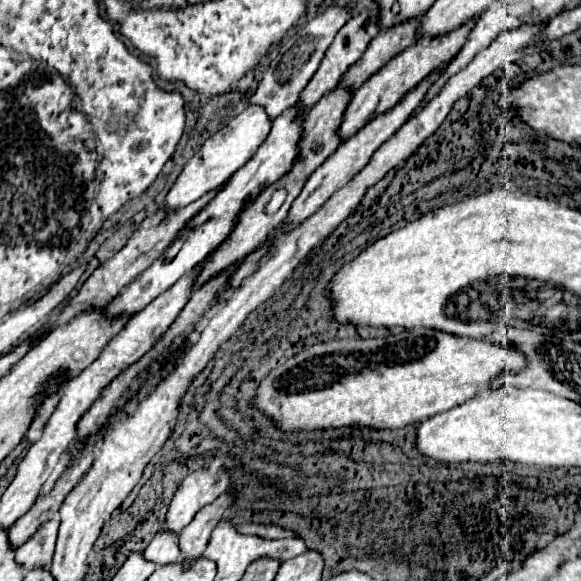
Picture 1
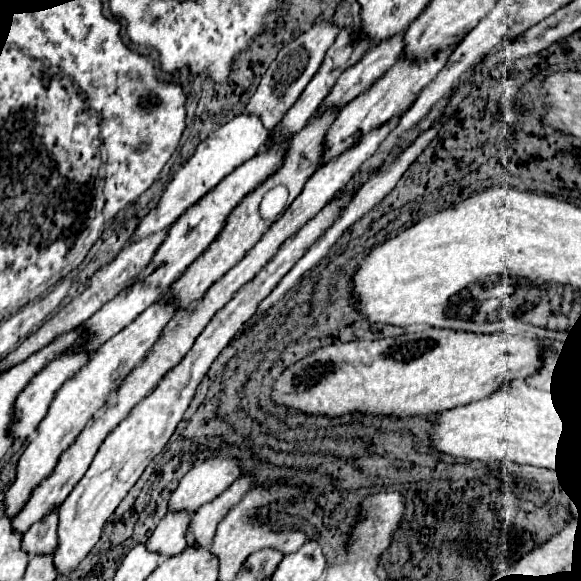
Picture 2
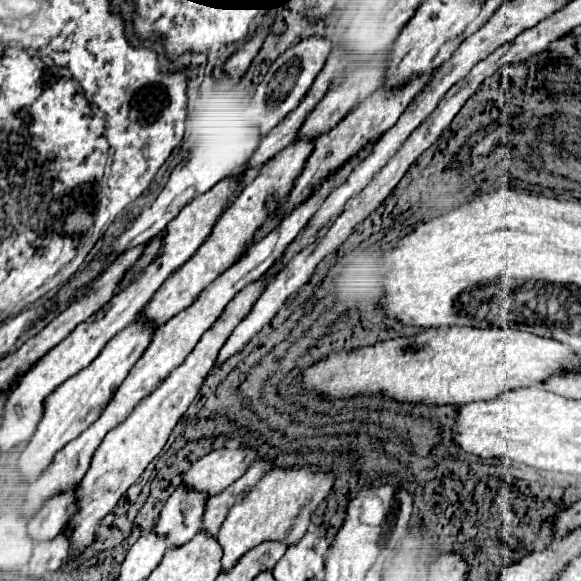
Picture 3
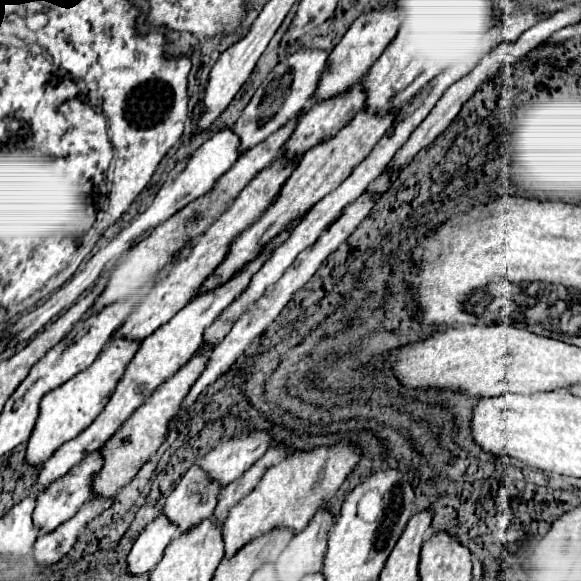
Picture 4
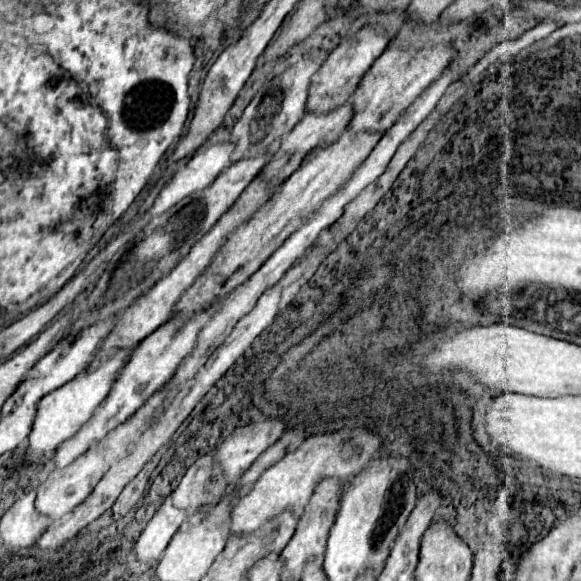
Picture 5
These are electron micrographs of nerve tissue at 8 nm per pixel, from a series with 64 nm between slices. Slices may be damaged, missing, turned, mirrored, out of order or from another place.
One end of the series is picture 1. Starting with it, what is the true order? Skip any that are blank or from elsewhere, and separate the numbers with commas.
1, 2, 3, 4, 5

